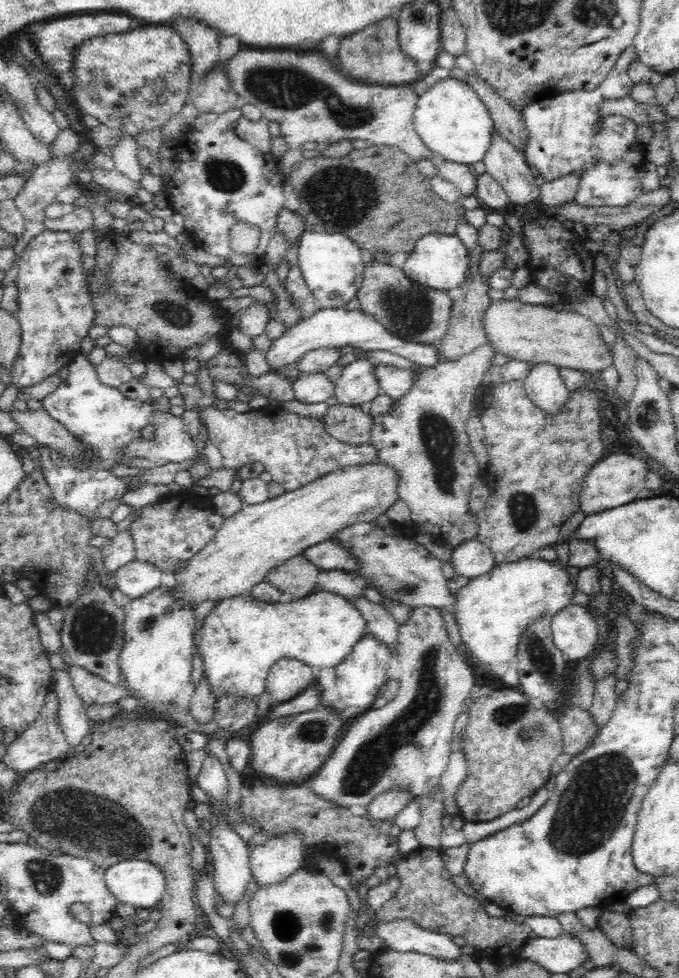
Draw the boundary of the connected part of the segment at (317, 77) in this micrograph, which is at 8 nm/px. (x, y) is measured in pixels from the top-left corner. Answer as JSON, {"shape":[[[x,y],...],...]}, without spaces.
{"shape":[[[243,48],[238,56],[224,62],[232,91],[241,95],[245,103],[256,106],[263,118],[280,125],[280,138],[290,150],[278,164],[279,173],[289,176],[298,162],[296,156],[300,154],[300,146],[307,142],[332,145],[345,139],[360,139],[372,146],[397,147],[416,163],[431,160],[438,176],[452,182],[463,197],[474,195],[477,175],[472,166],[444,160],[424,146],[418,137],[413,115],[419,96],[412,84],[360,83],[342,75],[335,62],[330,60],[330,64],[322,54],[298,54],[290,50]]]}

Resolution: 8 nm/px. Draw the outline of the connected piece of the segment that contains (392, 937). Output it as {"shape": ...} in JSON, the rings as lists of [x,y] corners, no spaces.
{"shape":[[[412,919],[381,922],[373,928],[372,934],[382,938],[384,949],[418,952],[445,961],[453,961],[464,955],[460,947],[452,941],[452,937],[426,930]]]}

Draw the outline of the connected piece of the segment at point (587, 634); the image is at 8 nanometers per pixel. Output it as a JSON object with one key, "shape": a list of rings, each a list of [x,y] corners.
{"shape":[[[576,604],[566,606],[566,608],[552,617],[551,631],[556,648],[563,652],[568,661],[580,660],[580,658],[590,656],[594,652],[594,644],[598,642],[598,626],[587,606]]]}

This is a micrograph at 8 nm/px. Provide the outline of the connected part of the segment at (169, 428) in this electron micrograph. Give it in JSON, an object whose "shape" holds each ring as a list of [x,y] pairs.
{"shape":[[[150,388],[148,390],[150,393],[151,403],[155,402],[153,405],[153,416],[151,418],[151,424],[154,426],[154,437],[150,440],[139,439],[138,441],[128,444],[122,450],[123,456],[144,457],[150,460],[155,460],[155,462],[160,463],[160,465],[168,462],[184,462],[184,460],[194,460],[196,464],[204,460],[204,454],[198,453],[196,449],[196,443],[194,443],[194,438],[188,434],[185,424],[181,419],[181,416],[172,415],[169,413],[169,399],[164,396],[164,388]]]}

